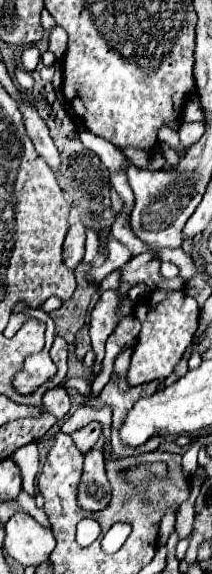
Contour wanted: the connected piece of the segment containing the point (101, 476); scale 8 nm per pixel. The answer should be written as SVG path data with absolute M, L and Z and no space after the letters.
M90 451L84 457L84 475L78 487L80 507L88 511L102 511L112 499L112 487L106 477L104 457L100 451Z

